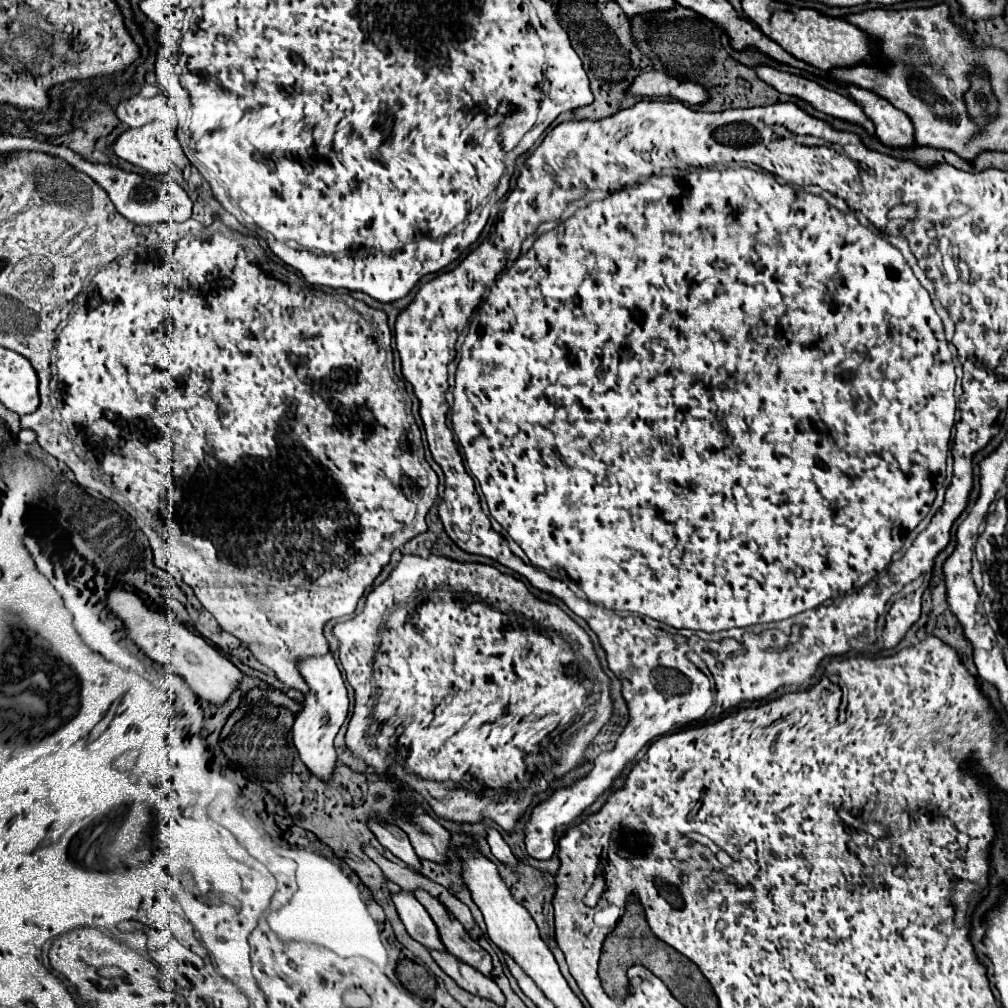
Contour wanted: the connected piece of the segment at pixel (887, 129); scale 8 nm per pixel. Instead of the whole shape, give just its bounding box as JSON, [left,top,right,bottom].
[846,84,914,146]

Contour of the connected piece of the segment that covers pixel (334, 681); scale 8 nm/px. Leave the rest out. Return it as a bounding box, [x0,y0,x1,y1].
[292,654,348,780]

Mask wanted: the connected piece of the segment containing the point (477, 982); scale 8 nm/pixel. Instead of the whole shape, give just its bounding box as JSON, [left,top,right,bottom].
[430,952,506,1006]

